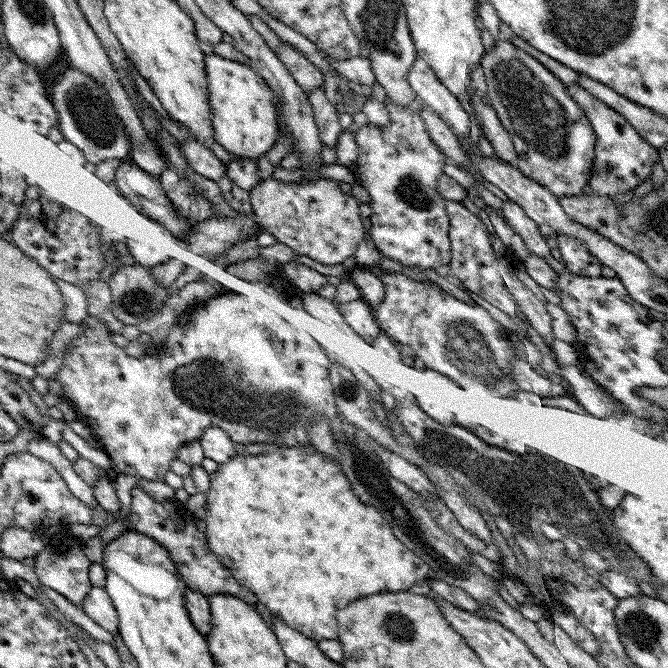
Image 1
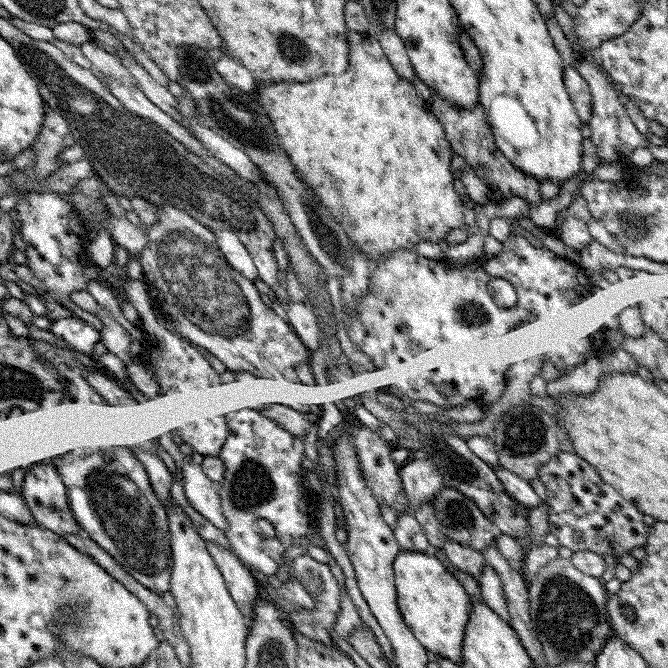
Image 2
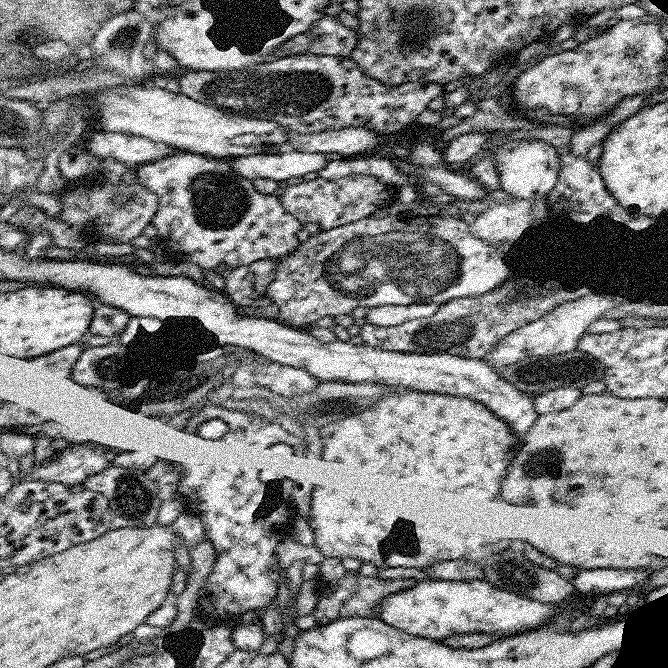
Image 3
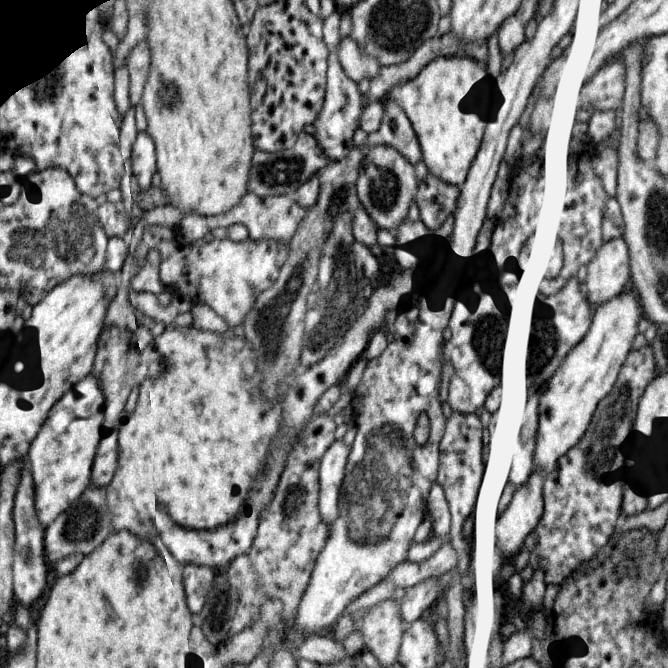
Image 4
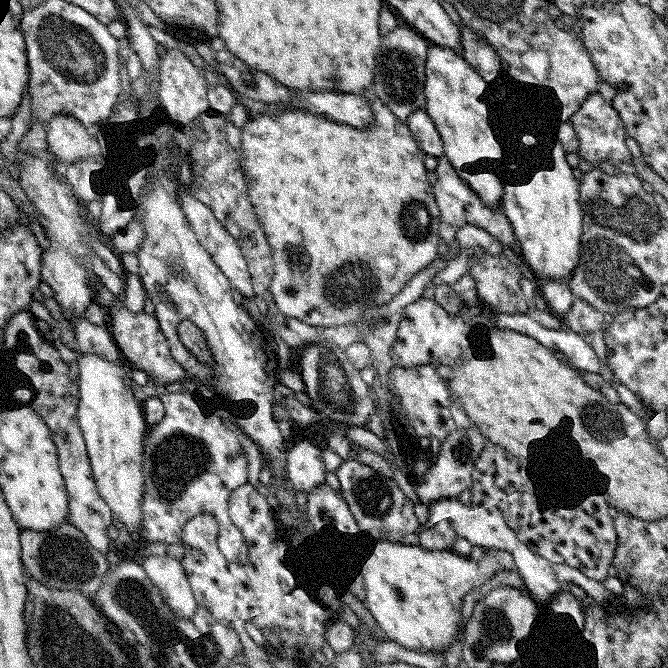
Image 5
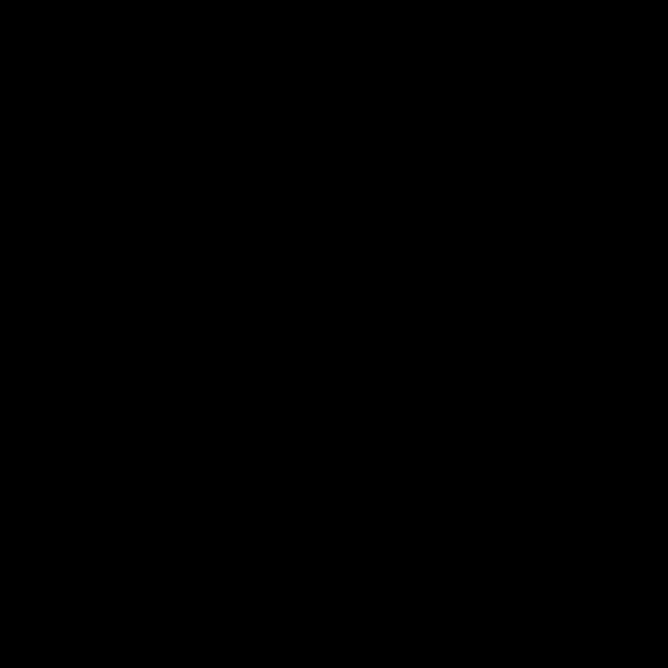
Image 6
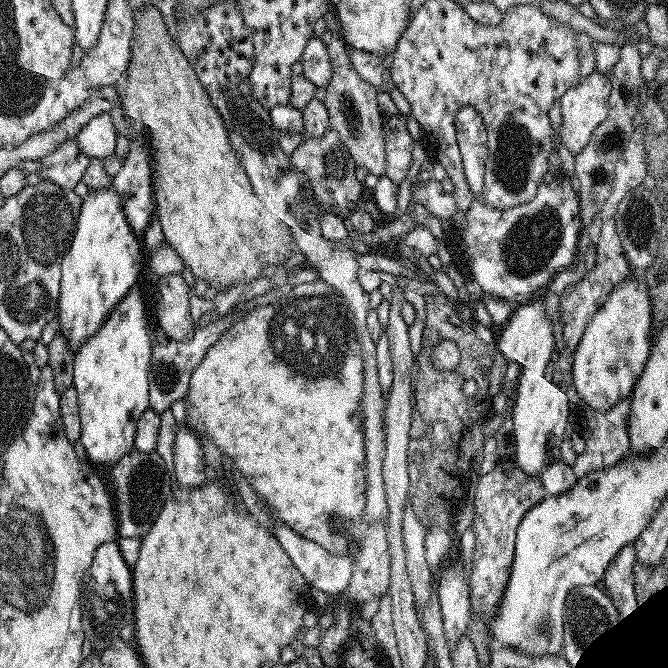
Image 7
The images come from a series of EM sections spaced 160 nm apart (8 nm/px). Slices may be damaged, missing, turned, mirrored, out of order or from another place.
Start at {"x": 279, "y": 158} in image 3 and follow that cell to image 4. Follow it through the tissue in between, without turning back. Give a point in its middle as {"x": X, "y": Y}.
{"x": 522, "y": 441}

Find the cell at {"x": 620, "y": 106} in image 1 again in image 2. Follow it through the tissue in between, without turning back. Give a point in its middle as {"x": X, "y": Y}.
{"x": 10, "y": 504}

